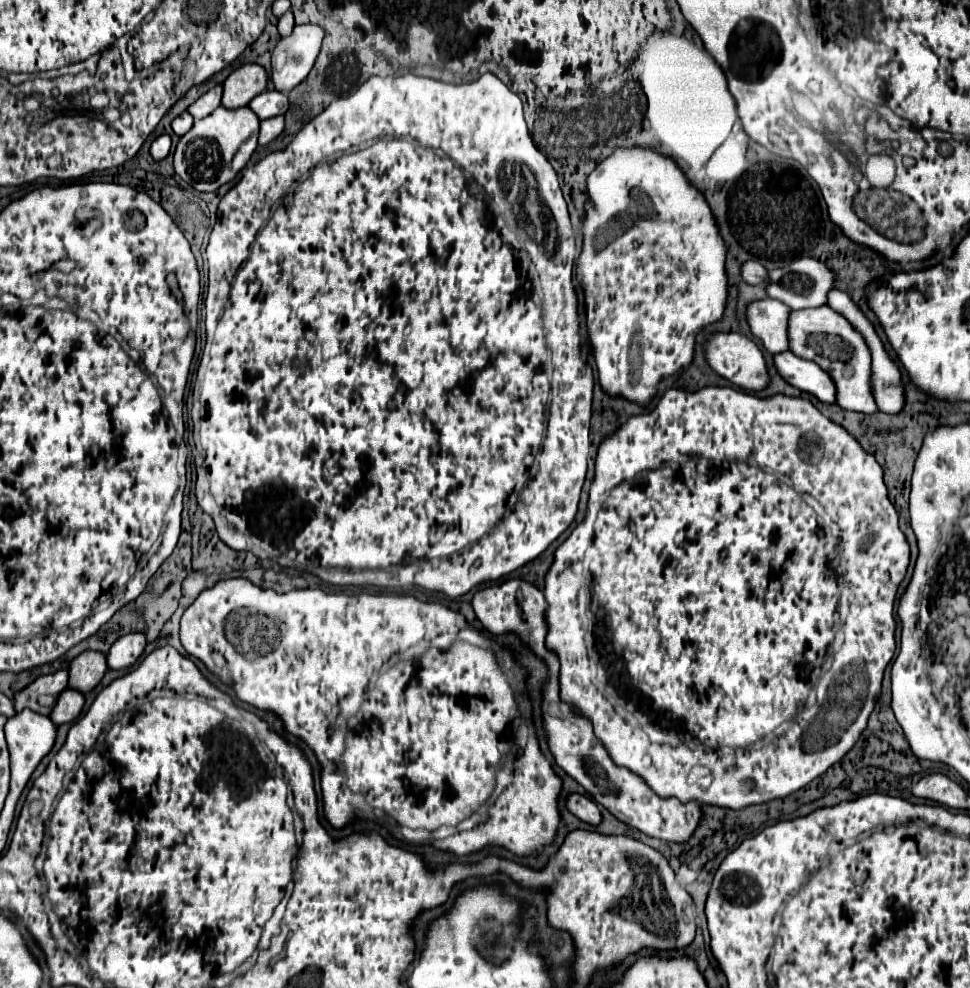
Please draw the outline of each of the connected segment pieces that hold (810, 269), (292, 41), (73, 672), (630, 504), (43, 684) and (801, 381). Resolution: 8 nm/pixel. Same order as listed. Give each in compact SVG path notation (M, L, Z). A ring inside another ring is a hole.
M798 258L788 268L770 272L768 296L788 304L792 310L828 304L828 290L836 288L836 276L816 258Z
M316 24L296 26L294 32L278 42L272 52L272 82L278 92L288 94L312 70L326 32Z
M90 650L82 652L70 664L70 688L76 688L78 692L86 694L100 684L106 670L108 670L106 654Z
M706 386L694 394L670 388L658 400L654 410L630 418L624 426L620 426L616 434L608 436L600 444L586 518L556 550L554 564L546 574L546 622L550 628L546 646L560 658L560 696L564 702L572 702L584 716L594 722L596 736L608 748L612 760L618 766L626 766L642 776L648 786L662 798L674 796L680 802L698 800L732 810L770 802L774 798L784 798L804 788L814 778L824 774L832 764L836 764L856 744L862 730L866 728L868 716L880 696L884 670L896 650L894 600L898 584L906 576L908 562L910 548L902 530L898 528L898 514L888 500L880 464L874 456L866 454L842 426L822 416L810 400L790 398L782 394L772 398L758 398L740 390L718 386ZM736 456L752 458L750 462L746 462ZM835 557L838 580L834 578L834 569L831 567ZM836 581L838 586L850 586L848 608L838 608L840 588L836 588ZM592 604L604 610L604 622L594 622L596 606ZM843 621L844 644L834 654L830 670L820 676L816 704L806 706L804 702L810 692L810 674L814 668L822 666L822 660L828 654L828 646L834 642L834 634ZM792 718L794 724L790 730L786 730L782 736L772 738L766 746L756 748L756 742L762 742L768 732L774 732L782 722Z
M58 670L48 676L36 678L30 686L20 690L14 698L16 712L22 712L24 708L30 708L38 714L48 716L52 708L56 706L56 700L62 690L68 688L68 670Z
M792 352L776 354L774 362L788 384L816 396L824 404L836 404L836 384L816 362L804 360Z

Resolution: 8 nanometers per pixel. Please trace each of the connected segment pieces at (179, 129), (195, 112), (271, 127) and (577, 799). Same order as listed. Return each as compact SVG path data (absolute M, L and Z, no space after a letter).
M184 112L184 114L180 114L180 116L172 122L172 130L174 130L176 136L182 136L182 134L186 134L186 132L192 128L192 124L194 124L192 116L190 116L188 112Z
M214 86L210 92L206 92L202 98L198 98L190 108L188 112L194 116L194 120L200 120L200 118L206 118L208 114L212 114L218 106L220 106L220 100L222 100L222 86Z
M276 116L276 118L268 118L260 122L260 144L268 144L274 138L278 138L284 130L284 116Z
M570 794L568 796L568 810L580 818L582 822L586 824L592 824L592 826L598 826L602 822L602 814L596 806L594 800L586 798L586 796L580 796L580 794Z

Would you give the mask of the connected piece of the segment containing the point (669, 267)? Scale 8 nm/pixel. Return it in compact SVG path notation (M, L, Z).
M630 146L630 148L616 148L608 158L604 158L586 178L586 192L588 200L584 204L584 220L582 220L582 252L578 256L576 264L576 280L582 286L584 292L584 310L586 310L586 328L588 328L588 346L590 356L594 358L596 370L598 370L598 382L604 394L608 396L620 396L628 402L634 402L642 408L646 408L652 398L658 394L658 386L664 378L676 376L680 370L688 368L694 360L696 352L696 336L706 326L720 322L724 316L724 308L728 302L728 276L726 276L726 244L720 236L720 228L716 226L714 214L704 198L704 194L690 184L686 174L680 170L674 156L666 156L660 152L654 152L644 146Z

